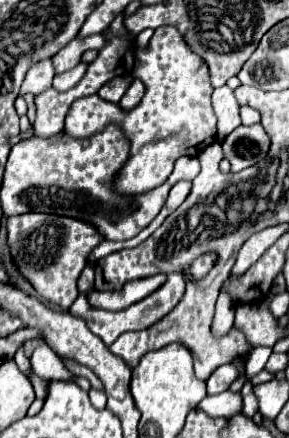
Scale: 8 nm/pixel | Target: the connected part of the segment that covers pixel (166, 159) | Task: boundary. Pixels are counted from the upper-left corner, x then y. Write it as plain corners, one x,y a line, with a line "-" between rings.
174,26
158,28
150,40
150,46
144,50
140,50
140,48
136,50
134,74
136,74
136,78
140,78
144,82
146,92
144,92
142,102
132,112
122,112
116,104
104,102
100,96
94,94
94,96
76,100
70,106
70,112
66,116
66,126
64,126
64,132
74,138
92,136
110,122
118,122
124,128
124,134
130,140
130,158
128,158
128,164
124,164
124,168
116,176
116,188
118,188
118,192
124,192
124,194
142,194
142,192
148,192
150,188
166,182
166,178
172,174
174,162
180,156
198,156
206,146
210,146
216,140
216,130
218,130
216,114
214,114
212,102
210,102
214,88
210,84
208,64
188,46
184,36

